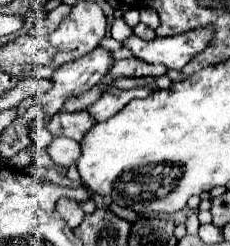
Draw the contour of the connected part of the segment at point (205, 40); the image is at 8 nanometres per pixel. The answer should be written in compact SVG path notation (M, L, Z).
M195 28L183 34L165 36L165 38L153 38L153 40L141 40L137 36L131 36L125 46L133 50L133 56L137 56L143 62L149 64L163 64L173 70L181 70L191 58L195 58L199 52L203 52L213 38L211 28Z

